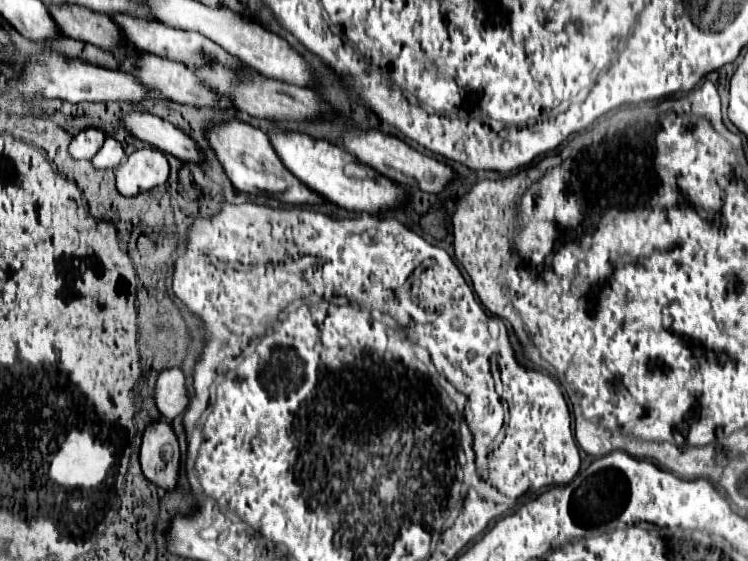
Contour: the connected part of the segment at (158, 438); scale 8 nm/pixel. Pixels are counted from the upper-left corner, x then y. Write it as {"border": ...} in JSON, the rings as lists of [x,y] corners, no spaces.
{"border":[[[152,423],[146,427],[140,449],[144,477],[166,493],[178,487],[180,477],[180,445],[168,423]]]}

